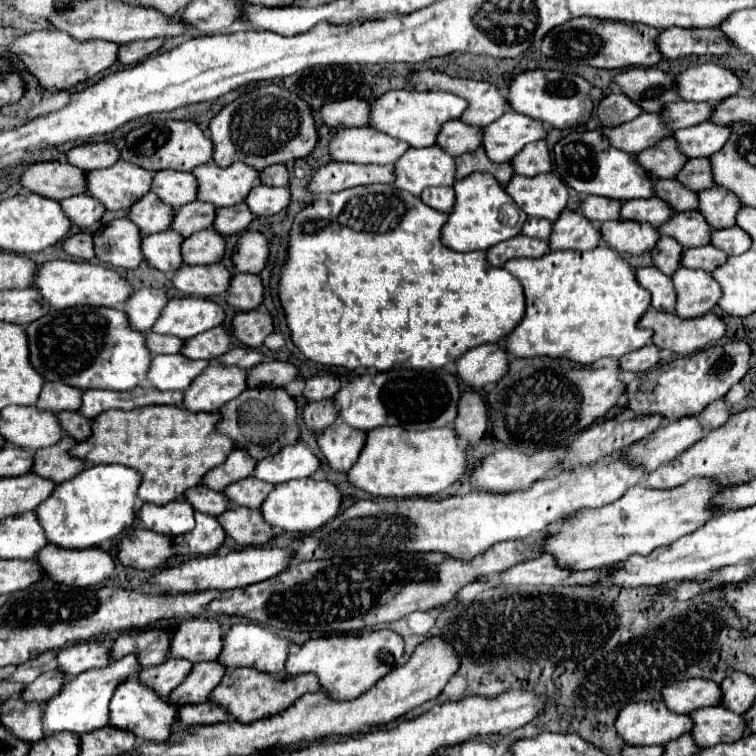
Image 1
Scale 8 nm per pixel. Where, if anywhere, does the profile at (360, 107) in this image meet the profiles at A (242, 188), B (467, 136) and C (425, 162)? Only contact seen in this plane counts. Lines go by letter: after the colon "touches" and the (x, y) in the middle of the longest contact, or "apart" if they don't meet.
A: apart
B: apart
C: apart

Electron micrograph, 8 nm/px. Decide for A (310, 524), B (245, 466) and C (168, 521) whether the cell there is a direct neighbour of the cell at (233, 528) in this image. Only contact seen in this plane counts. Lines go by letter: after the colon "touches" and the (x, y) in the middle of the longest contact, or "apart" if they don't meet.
A: touches (267, 521)
B: apart
C: apart

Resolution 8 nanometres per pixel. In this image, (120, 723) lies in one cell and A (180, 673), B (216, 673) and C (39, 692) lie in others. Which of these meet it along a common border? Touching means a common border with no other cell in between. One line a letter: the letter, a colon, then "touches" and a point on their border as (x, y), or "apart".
A: touches (150, 687)
B: touches (171, 703)
C: apart

